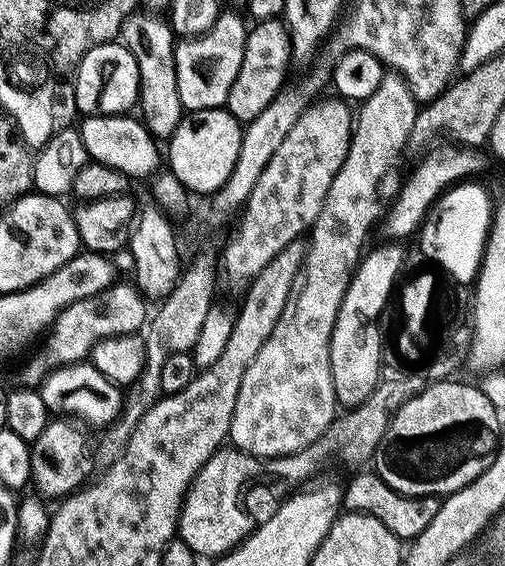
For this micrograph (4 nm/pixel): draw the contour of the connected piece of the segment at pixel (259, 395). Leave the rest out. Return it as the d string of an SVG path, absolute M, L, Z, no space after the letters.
M387 73L377 93L358 108L349 157L345 157L345 165L341 165L341 173L337 173L329 189L329 197L325 197L325 205L309 232L307 256L301 273L297 273L297 281L293 281L289 305L285 305L285 313L281 313L277 329L273 329L273 337L265 341L261 353L257 353L257 361L249 365L249 373L245 373L245 381L241 381L241 393L237 397L237 409L231 422L229 439L245 454L262 460L301 455L336 420L340 406L337 393L333 389L333 331L351 283L351 276L358 271L364 258L363 246L379 219L379 190L383 187L383 178L390 173L391 166L399 159L399 154L408 150L413 125L420 110L420 104L416 103L407 80L394 73Z

